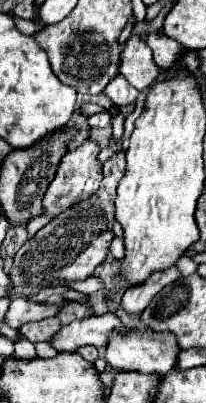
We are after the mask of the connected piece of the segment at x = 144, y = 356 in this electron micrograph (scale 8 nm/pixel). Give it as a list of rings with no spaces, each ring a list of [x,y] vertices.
[[[127,329],[125,333],[111,331],[109,341],[107,341],[105,359],[117,371],[139,371],[139,373],[159,373],[159,375],[165,375],[165,373],[169,373],[175,367],[177,353],[179,353],[177,339],[169,331],[155,333],[155,331],[149,331],[149,329],[147,331]]]

